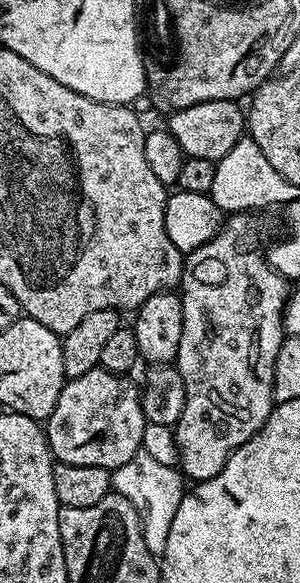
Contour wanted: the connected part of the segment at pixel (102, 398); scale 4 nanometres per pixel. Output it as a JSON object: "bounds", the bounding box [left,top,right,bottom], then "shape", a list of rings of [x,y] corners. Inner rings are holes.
{"bounds":[46,369,145,470],"shape":[[[91,369],[86,375],[73,377],[58,395],[58,403],[46,422],[48,448],[52,456],[62,465],[89,465],[114,470],[122,463],[130,463],[134,455],[141,452],[142,431],[145,427],[144,409],[140,406],[138,389],[123,376],[107,373],[105,369]]]}

